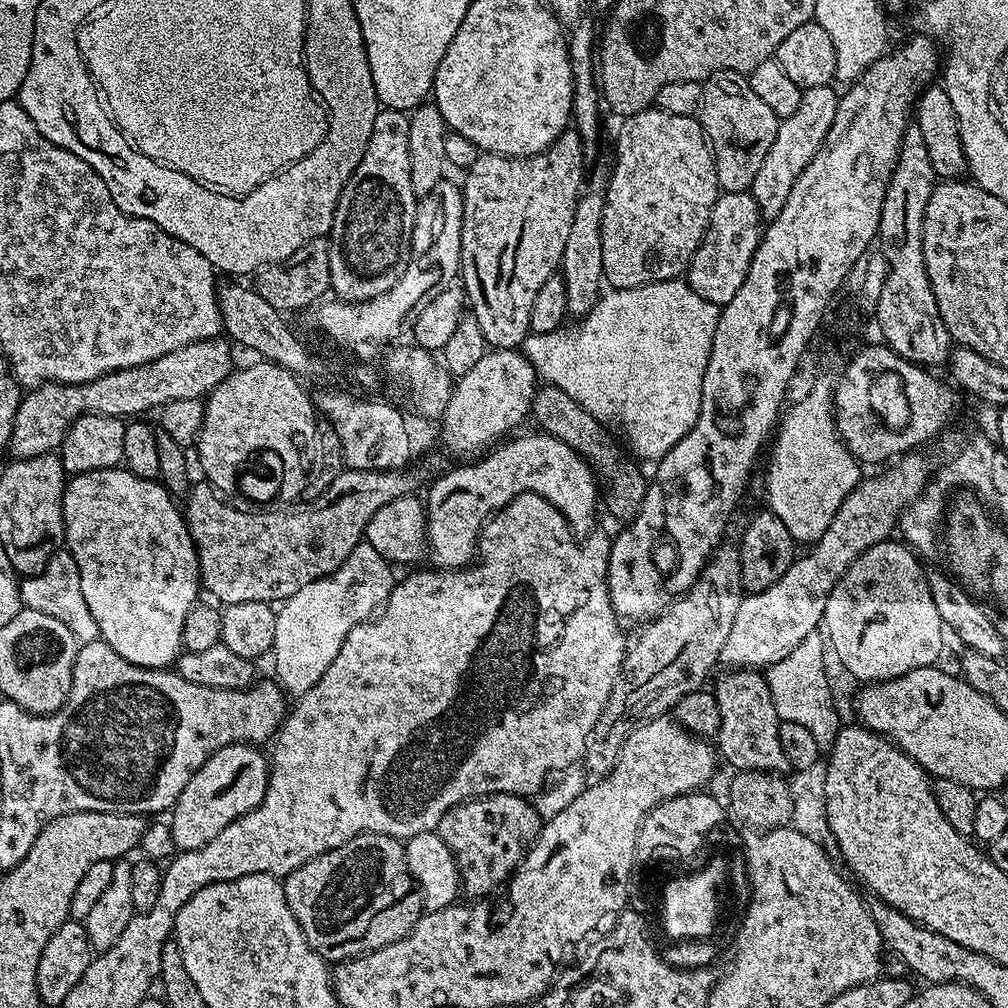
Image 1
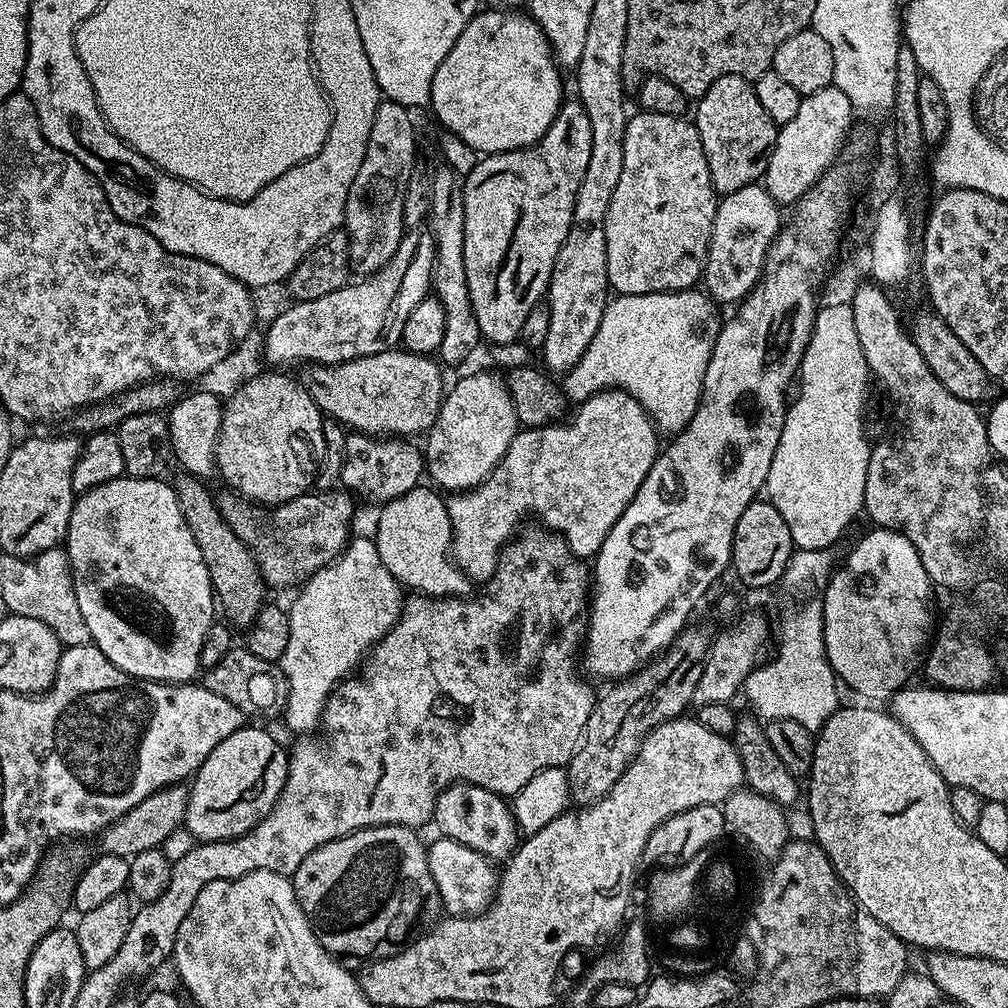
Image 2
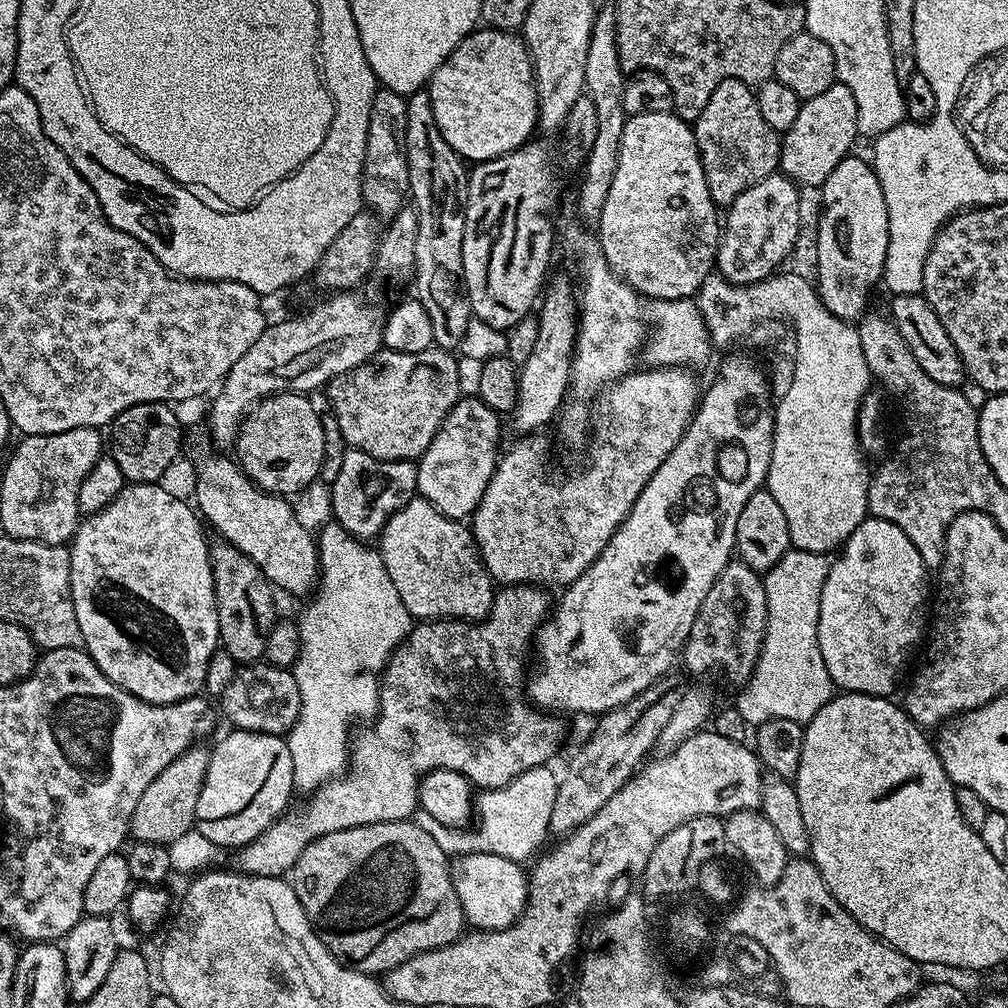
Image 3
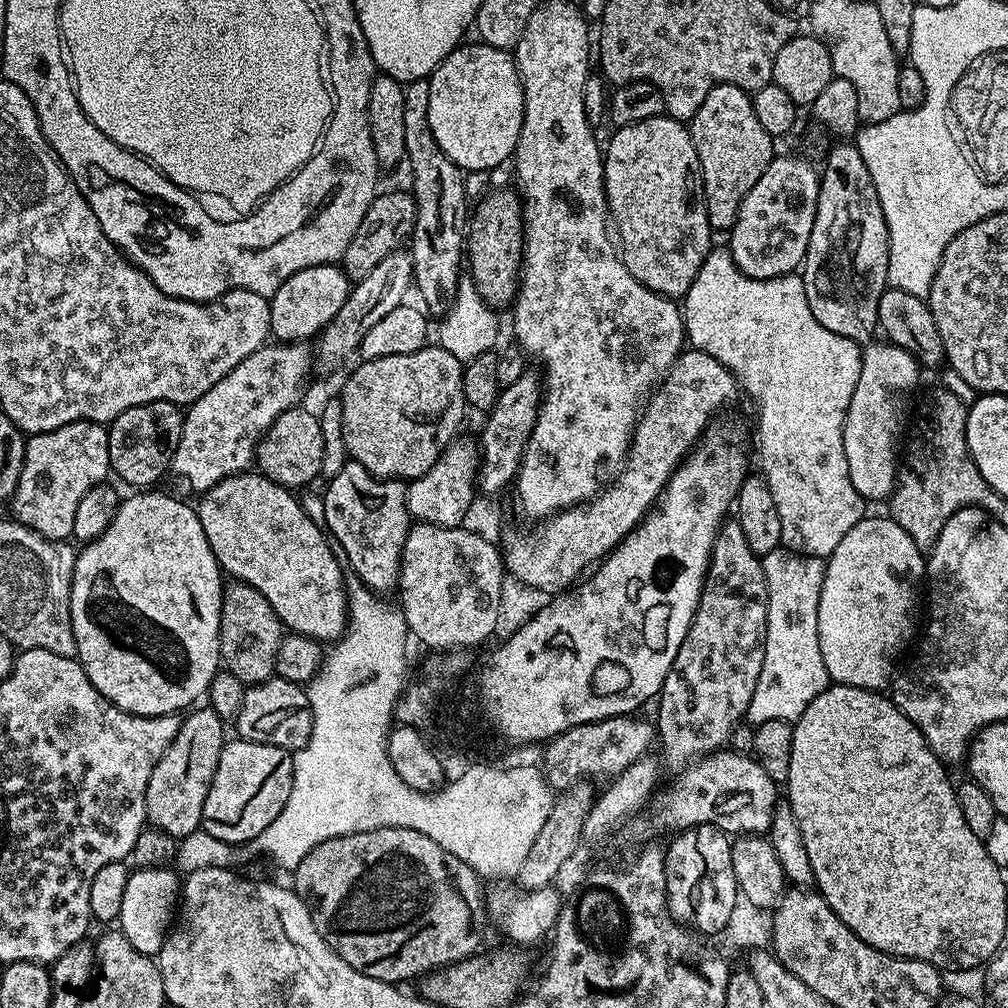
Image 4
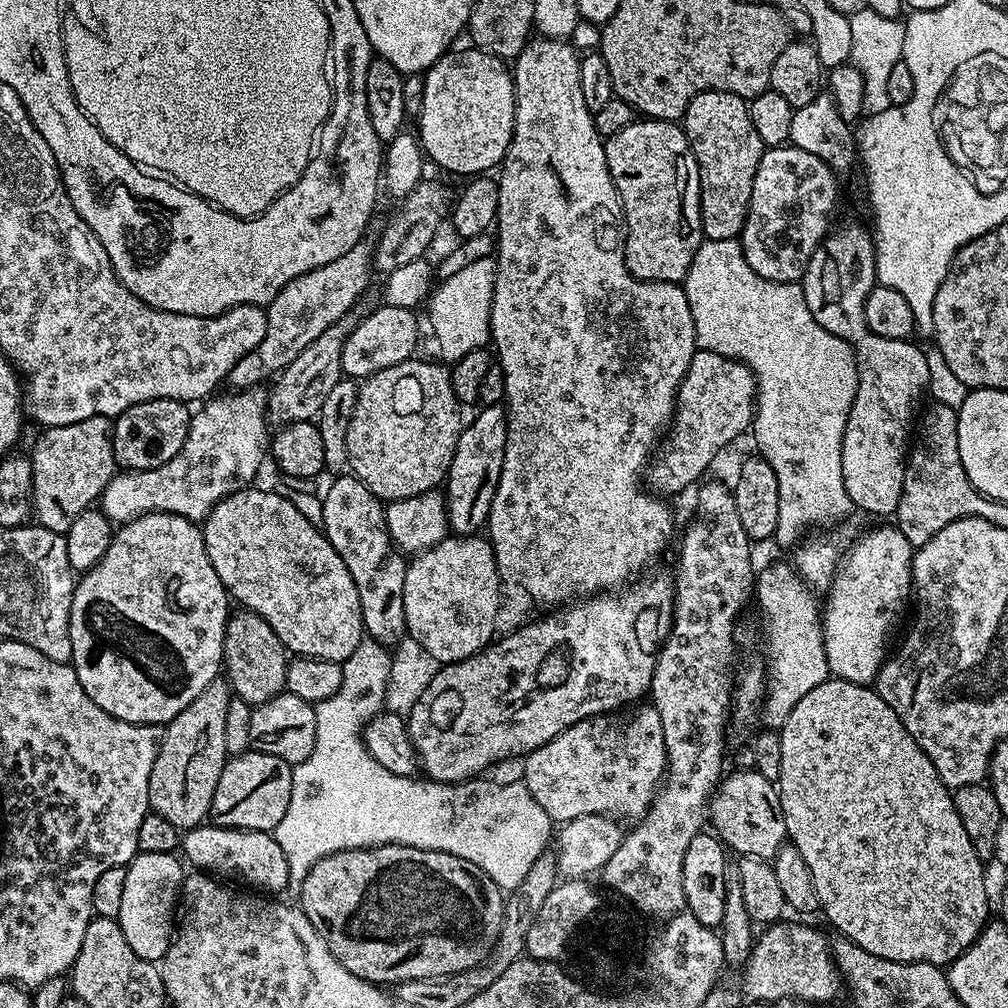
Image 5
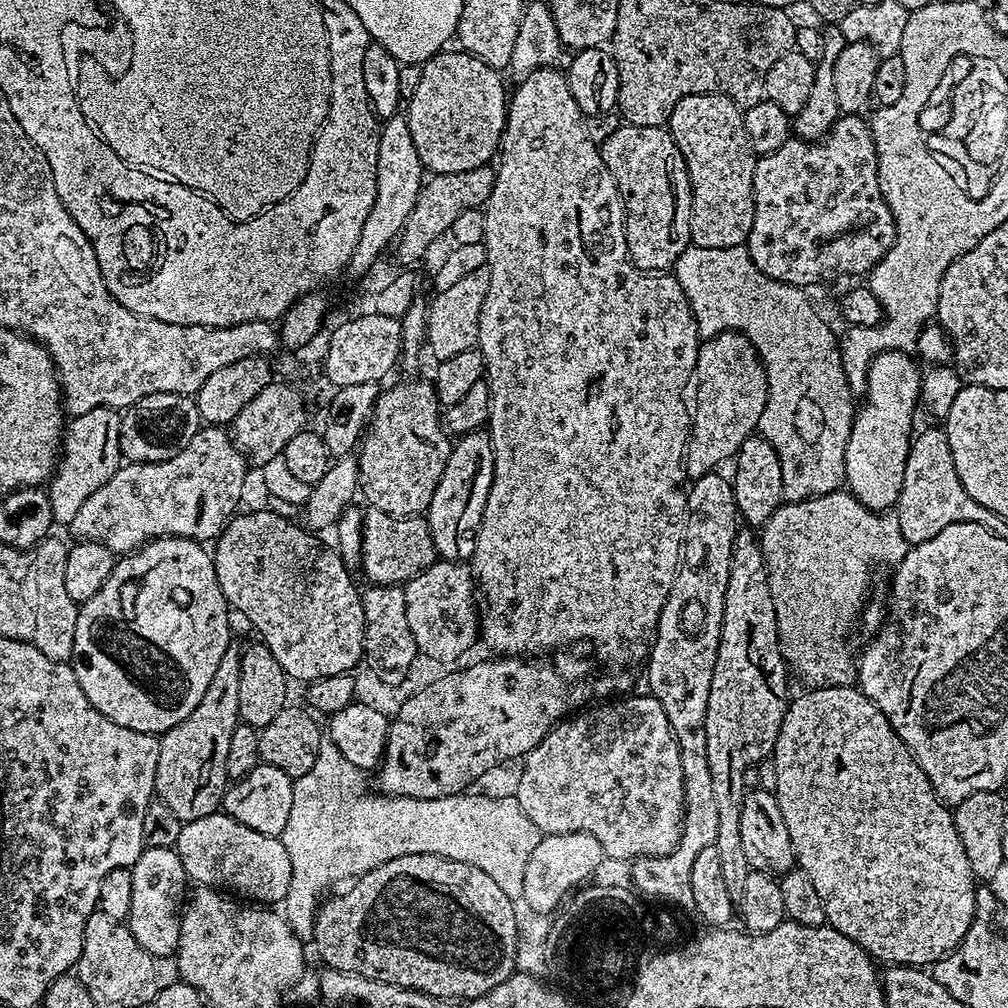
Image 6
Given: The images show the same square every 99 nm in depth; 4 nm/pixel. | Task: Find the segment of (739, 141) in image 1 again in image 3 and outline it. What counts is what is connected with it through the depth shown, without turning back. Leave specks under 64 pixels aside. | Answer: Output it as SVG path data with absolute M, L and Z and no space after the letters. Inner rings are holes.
M723 80L716 87L714 94L710 94L710 102L706 102L702 114L694 122L694 131L706 174L706 186L717 209L727 209L736 201L738 194L750 190L750 186L762 182L779 169L781 137L763 120L762 113L758 111L755 91L741 80Z

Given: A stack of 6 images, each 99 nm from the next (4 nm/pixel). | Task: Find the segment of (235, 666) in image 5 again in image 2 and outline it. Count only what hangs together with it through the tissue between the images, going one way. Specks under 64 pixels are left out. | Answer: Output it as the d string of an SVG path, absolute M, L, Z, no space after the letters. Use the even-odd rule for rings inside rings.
M188 473L180 476L174 482L179 509L182 510L190 534L193 535L194 542L202 552L203 561L208 566L213 593L219 607L221 604L231 625L251 627L266 600L264 597L266 585L260 573L260 565L249 545L245 544L240 536L234 534L233 528L225 522L215 497L212 498L209 490L203 485L205 483L199 477Z

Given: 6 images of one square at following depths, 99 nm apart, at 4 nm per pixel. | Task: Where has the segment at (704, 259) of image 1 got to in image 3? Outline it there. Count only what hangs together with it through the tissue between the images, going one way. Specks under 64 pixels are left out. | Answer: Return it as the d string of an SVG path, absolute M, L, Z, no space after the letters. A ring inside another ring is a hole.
M783 174L767 176L762 182L750 186L733 204L728 205L722 220L720 246L716 250L715 271L730 284L753 284L766 280L781 267L780 263L792 252L796 239L800 236L800 192L793 180Z

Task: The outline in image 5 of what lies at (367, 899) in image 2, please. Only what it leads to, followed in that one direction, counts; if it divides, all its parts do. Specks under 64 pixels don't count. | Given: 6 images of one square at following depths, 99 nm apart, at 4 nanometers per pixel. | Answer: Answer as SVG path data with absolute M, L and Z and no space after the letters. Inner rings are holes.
M377 844L375 848L355 848L330 854L319 860L310 870L310 874L306 874L302 886L298 889L298 896L300 896L300 901L298 901L300 911L306 914L306 918L314 926L314 930L318 930L318 934L328 943L334 958L338 958L338 962L342 962L342 966L346 966L346 970L350 970L350 974L368 980L377 986L395 986L414 978L449 976L478 966L490 955L492 947L498 942L506 899L501 888L482 870L478 870L478 866L474 866L474 862L466 862L466 858L458 858L454 854L422 850L405 844Z

